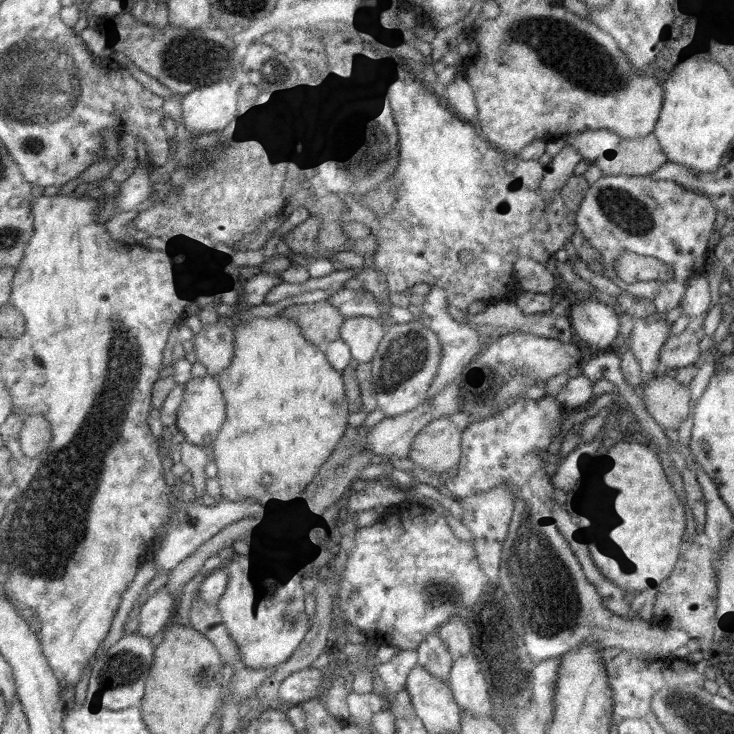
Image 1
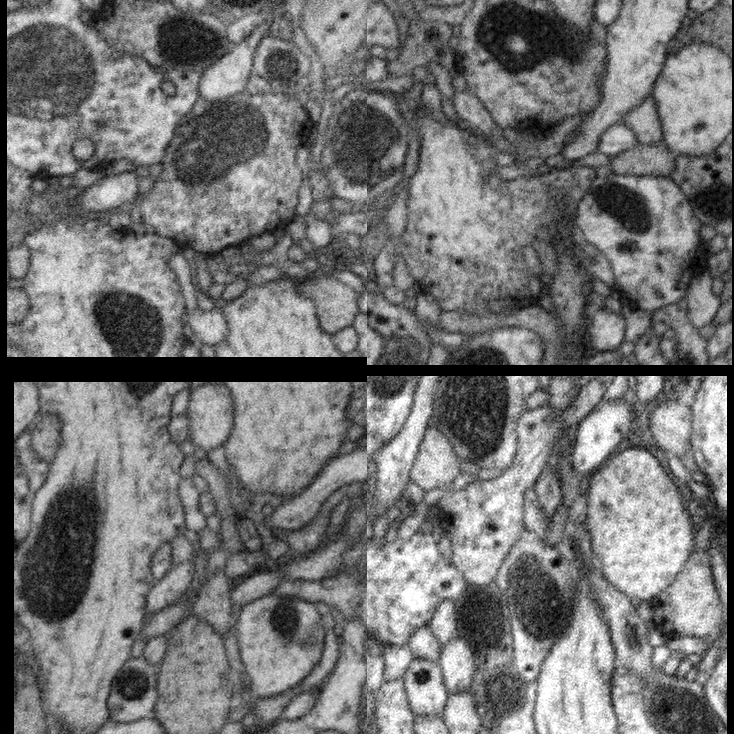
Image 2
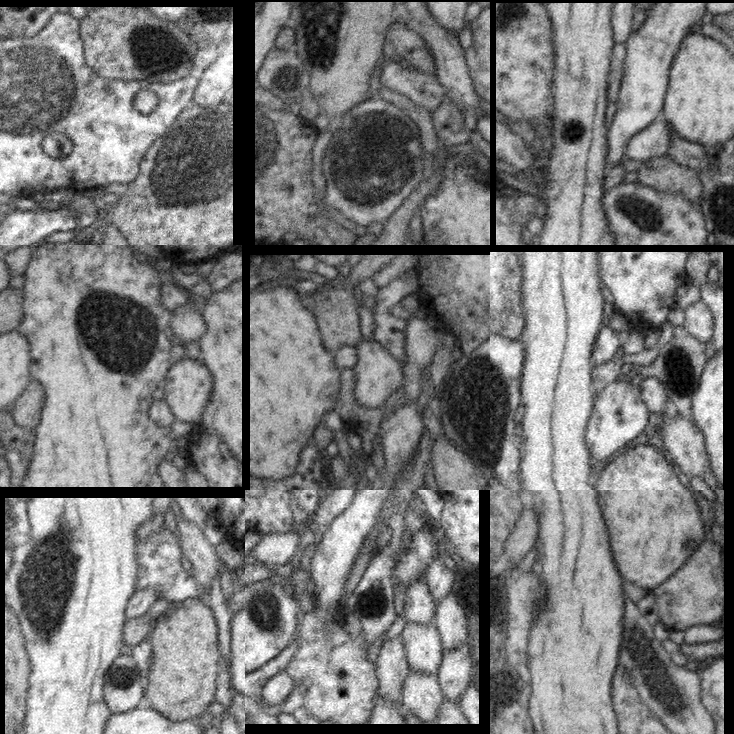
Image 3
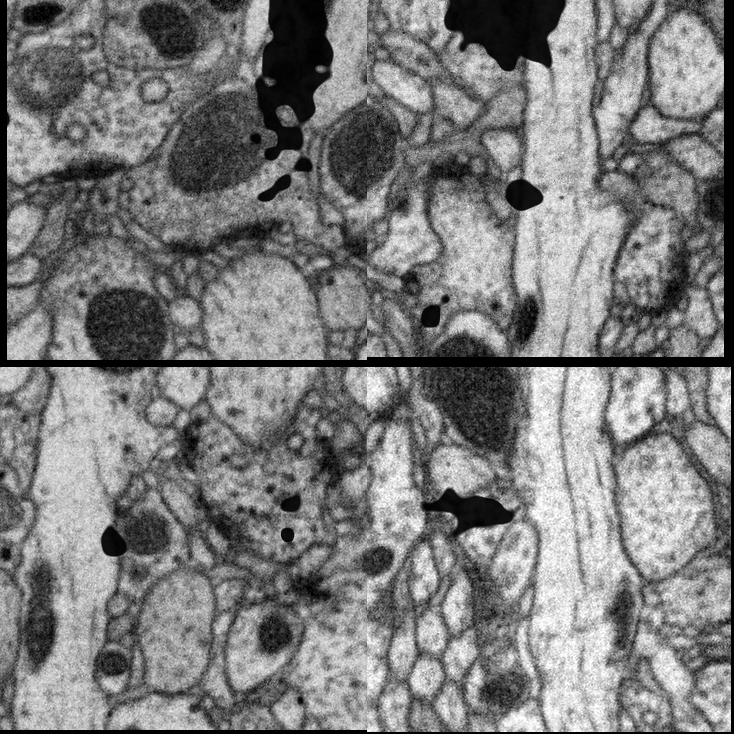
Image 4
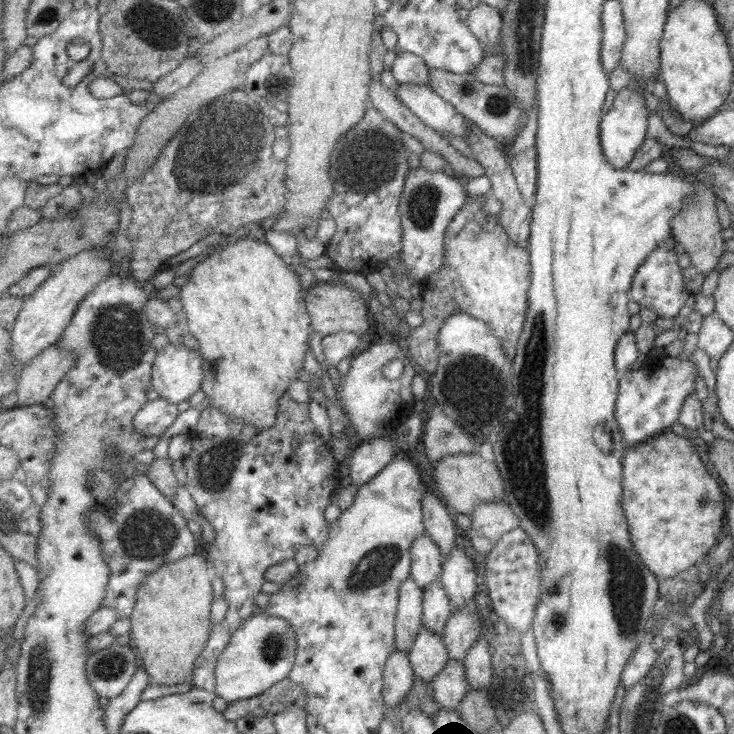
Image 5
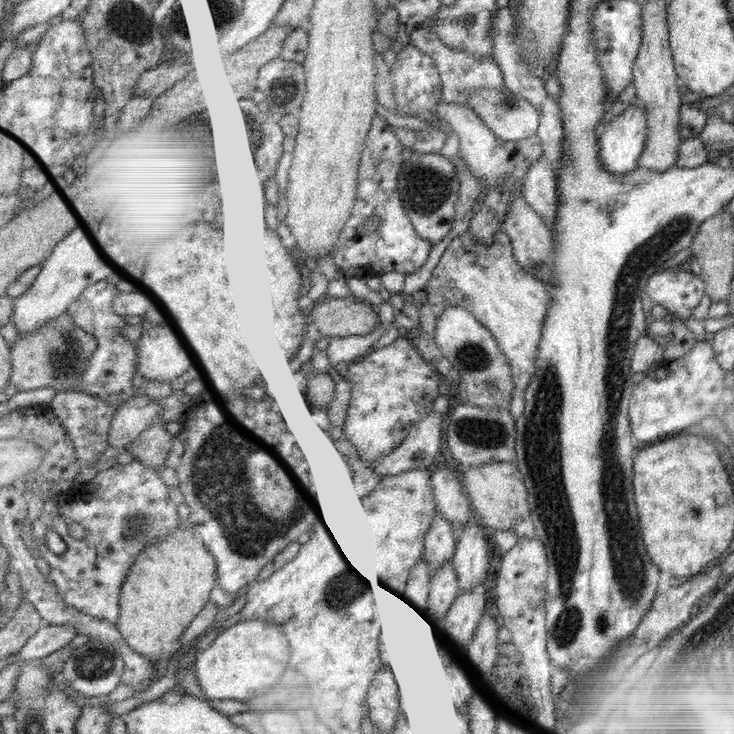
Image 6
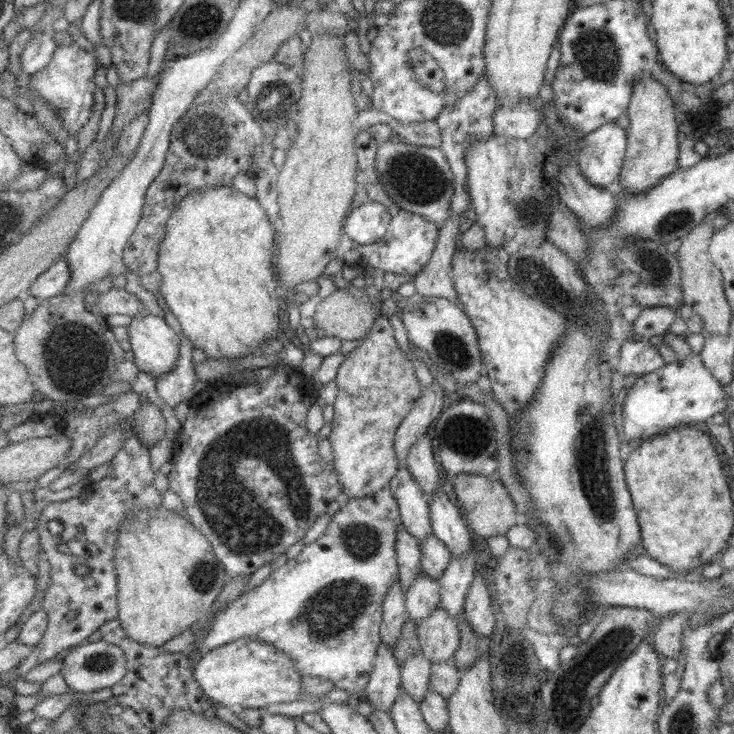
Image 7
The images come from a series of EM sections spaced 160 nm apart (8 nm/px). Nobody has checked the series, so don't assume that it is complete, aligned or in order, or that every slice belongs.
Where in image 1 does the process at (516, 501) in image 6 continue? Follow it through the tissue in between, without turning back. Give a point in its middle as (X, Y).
(437, 448)

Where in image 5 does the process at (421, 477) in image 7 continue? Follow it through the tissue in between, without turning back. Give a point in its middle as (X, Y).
(439, 524)

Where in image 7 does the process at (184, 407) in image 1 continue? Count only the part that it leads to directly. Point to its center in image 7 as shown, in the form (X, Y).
(154, 345)

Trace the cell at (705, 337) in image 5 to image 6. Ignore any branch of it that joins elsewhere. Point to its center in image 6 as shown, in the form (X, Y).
(729, 344)

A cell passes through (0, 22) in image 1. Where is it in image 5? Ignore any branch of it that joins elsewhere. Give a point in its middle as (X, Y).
(39, 126)

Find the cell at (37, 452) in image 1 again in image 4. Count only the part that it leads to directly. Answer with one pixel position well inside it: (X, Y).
(32, 398)

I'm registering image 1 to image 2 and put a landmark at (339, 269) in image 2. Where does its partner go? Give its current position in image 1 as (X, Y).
(332, 279)

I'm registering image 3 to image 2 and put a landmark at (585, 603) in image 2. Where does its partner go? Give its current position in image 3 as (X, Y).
(582, 594)

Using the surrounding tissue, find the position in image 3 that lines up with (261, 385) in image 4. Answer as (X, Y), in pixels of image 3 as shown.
(267, 399)

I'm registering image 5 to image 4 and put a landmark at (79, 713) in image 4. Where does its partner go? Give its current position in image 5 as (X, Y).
(80, 718)

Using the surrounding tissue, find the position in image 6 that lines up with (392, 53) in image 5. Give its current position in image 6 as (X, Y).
(404, 53)

